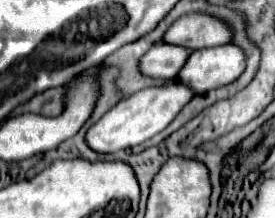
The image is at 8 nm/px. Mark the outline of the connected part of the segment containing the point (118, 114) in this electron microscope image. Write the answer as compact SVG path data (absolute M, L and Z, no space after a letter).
M174 81L172 85L164 85L164 87L142 89L142 91L134 93L132 97L116 103L108 113L104 113L86 131L88 147L96 153L116 153L122 149L132 149L134 145L140 145L146 139L160 133L178 115L178 111L192 99L192 95L194 93L178 81Z

